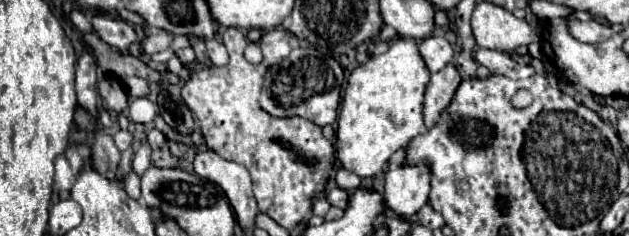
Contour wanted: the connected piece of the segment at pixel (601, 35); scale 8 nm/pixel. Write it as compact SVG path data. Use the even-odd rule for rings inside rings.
M568 17L566 23L568 23L568 33L576 41L582 41L582 43L600 43L612 35L612 29L602 27L600 23L584 23L574 17ZM592 25L596 25L596 27L592 27Z

